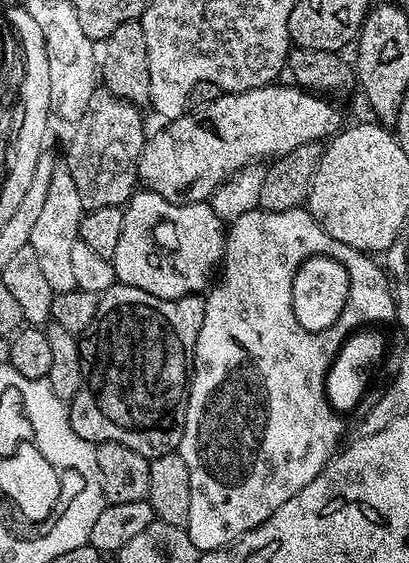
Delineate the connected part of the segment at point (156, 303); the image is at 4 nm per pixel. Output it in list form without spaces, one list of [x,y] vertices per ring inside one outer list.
[[[115,283],[110,290],[106,290],[100,296],[100,305],[94,314],[94,322],[79,337],[80,361],[82,362],[82,386],[78,394],[70,401],[68,417],[70,426],[78,438],[88,440],[92,445],[105,444],[106,442],[118,442],[122,446],[130,446],[138,454],[146,459],[153,460],[159,456],[165,456],[177,451],[180,439],[184,433],[184,411],[188,409],[188,385],[190,383],[190,365],[192,363],[192,351],[196,349],[198,342],[198,330],[202,330],[202,318],[204,317],[205,297],[197,294],[195,296],[183,296],[173,300],[154,298],[154,294],[146,294],[146,290],[138,290],[129,284]]]

